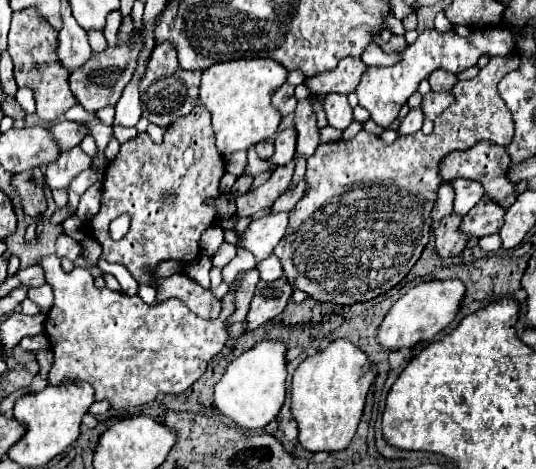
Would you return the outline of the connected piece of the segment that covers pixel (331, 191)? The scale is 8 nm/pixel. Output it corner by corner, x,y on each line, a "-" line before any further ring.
518,54
492,56
476,78
456,82
450,90
454,104
436,116
434,132
430,136
418,132
412,136
398,136
392,144
382,144
378,136
360,130
350,142
340,140
320,144
308,158
304,178
306,192
294,210
290,210
286,234
274,248
274,254
282,262
286,280
292,282
294,288
306,292
310,298
332,304
366,302
396,286
416,264
430,240
430,212
436,200
436,186
442,182
440,178
432,178
432,168
436,168
448,152
468,150
480,140
490,140
500,146
508,146
512,140
512,114
508,114
496,86
504,74
518,68
518,60

